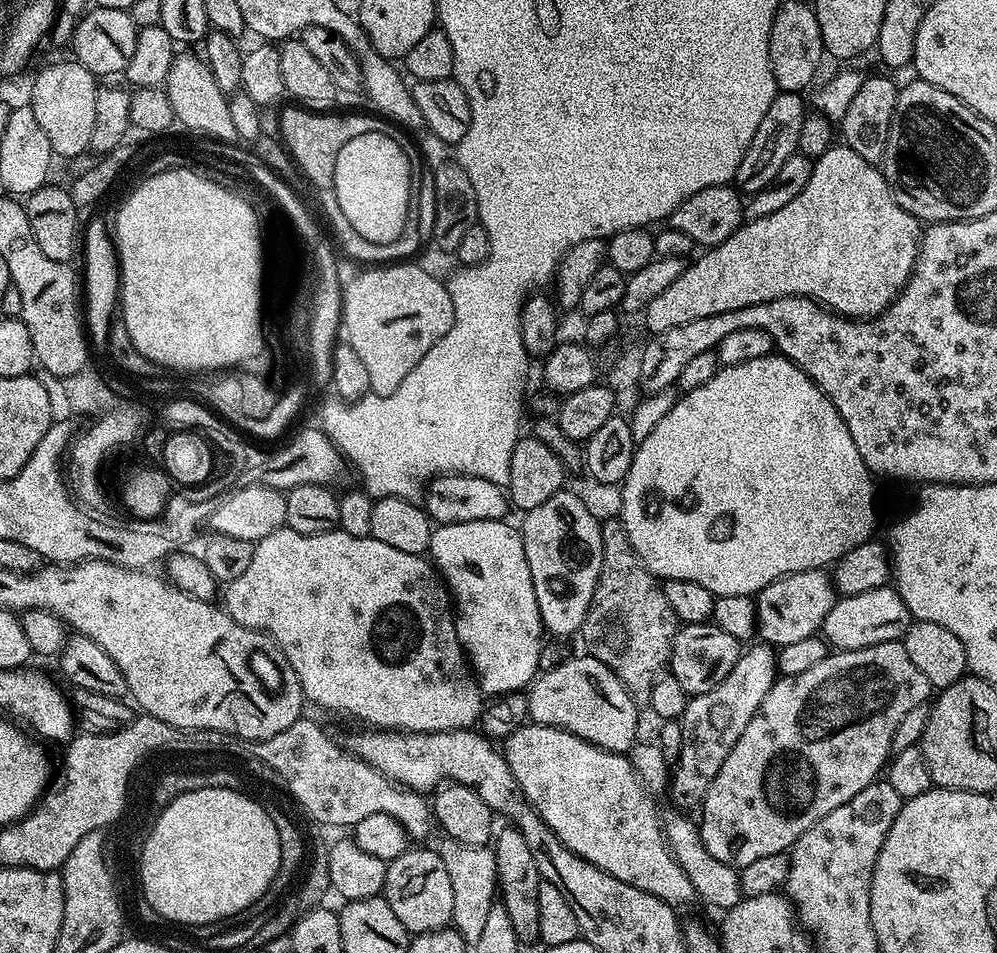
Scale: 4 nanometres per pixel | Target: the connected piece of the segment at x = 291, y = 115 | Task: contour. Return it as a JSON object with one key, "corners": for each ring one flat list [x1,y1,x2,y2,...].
{"corners":[[292,106,280,116,280,132,282,143,292,158,301,177,308,179,316,188,326,194,332,192,334,186,334,166,338,158,338,150,350,142,350,138,358,138,358,134,381,132,387,136,396,136,397,125,381,118,372,116,323,116,323,111,309,110,304,106]]}

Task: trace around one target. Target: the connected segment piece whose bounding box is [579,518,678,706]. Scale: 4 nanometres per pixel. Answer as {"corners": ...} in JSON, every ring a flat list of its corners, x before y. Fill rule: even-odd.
{"corners":[[619,519,604,520,602,530,602,570,598,574,598,586,594,590,594,598,590,610,586,610,584,624,579,635,588,643,587,651,598,662,602,662,626,686,632,700,637,706,647,706,650,694,660,677,665,675,668,659,672,653,674,634,678,621,674,610,670,610,670,602,666,602,666,594,661,581,648,571,648,567,638,558,634,546,630,546,630,538,626,538,626,530]]}

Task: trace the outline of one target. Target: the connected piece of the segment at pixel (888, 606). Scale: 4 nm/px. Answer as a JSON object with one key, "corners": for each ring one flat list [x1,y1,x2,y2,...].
{"corners":[[885,586,878,590,866,590,866,594,840,596,835,606,826,614,822,636,835,651,853,652,866,646,878,646,882,642,903,641,906,630,913,624,906,602,895,587]]}

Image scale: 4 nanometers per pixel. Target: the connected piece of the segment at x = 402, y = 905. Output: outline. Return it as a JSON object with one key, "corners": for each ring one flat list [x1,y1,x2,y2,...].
{"corners":[[412,846,398,858,387,861,386,882,382,893,384,901,398,914,398,922,410,934,419,934,422,932,436,932,439,928,447,928,453,923,453,887,450,884,449,875,446,874,445,863,442,862,439,851,432,852,428,846]]}

